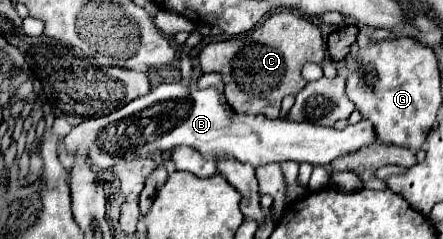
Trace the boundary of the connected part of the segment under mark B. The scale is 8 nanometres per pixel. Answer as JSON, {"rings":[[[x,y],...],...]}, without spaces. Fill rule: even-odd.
{"rings":[[[159,84],[149,94],[135,98],[127,106],[101,116],[87,120],[79,126],[73,126],[69,136],[63,140],[67,150],[77,150],[81,144],[87,148],[87,158],[99,170],[111,168],[117,160],[133,160],[155,150],[171,150],[173,146],[191,146],[207,158],[227,158],[233,156],[239,162],[251,166],[263,166],[269,162],[307,162],[313,166],[327,166],[331,160],[343,154],[355,154],[357,150],[377,142],[375,128],[369,120],[359,124],[347,124],[343,130],[315,126],[309,122],[287,122],[287,120],[269,120],[263,116],[235,114],[229,116],[225,106],[219,102],[219,92],[215,88],[185,88],[181,84]]]}

